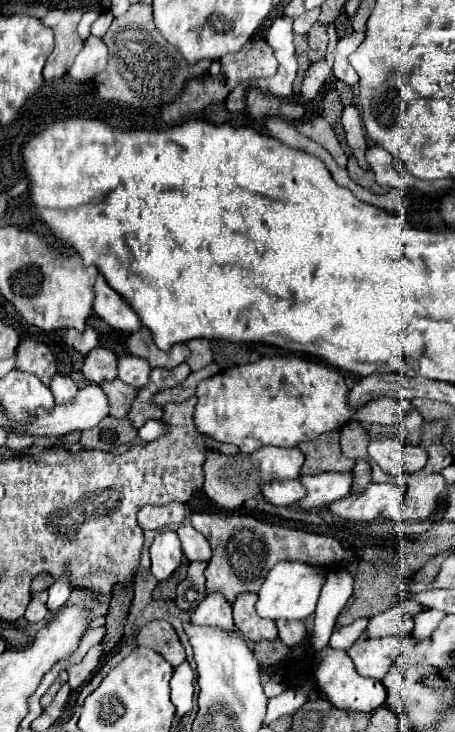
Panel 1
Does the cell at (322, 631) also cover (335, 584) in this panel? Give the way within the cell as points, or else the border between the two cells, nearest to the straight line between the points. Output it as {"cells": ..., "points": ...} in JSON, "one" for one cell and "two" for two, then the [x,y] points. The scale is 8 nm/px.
{"cells":"one","points":[[329,608]]}

